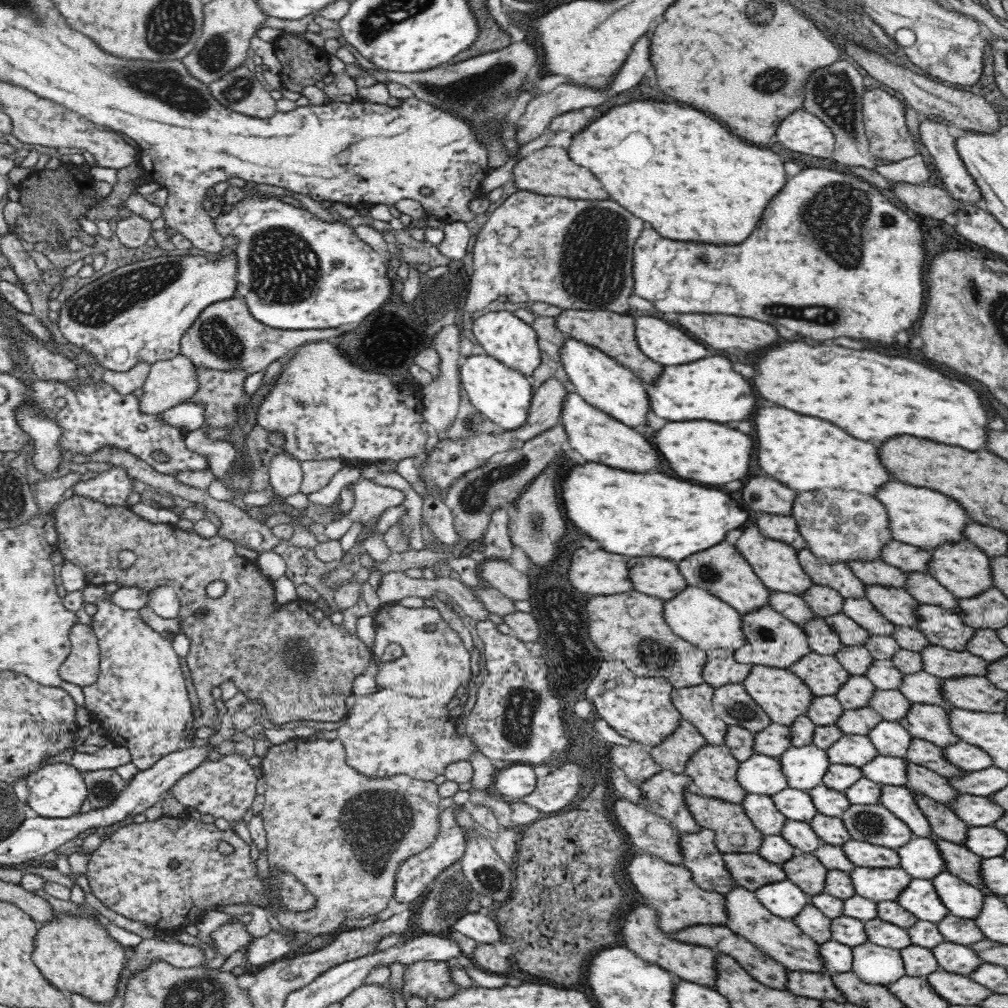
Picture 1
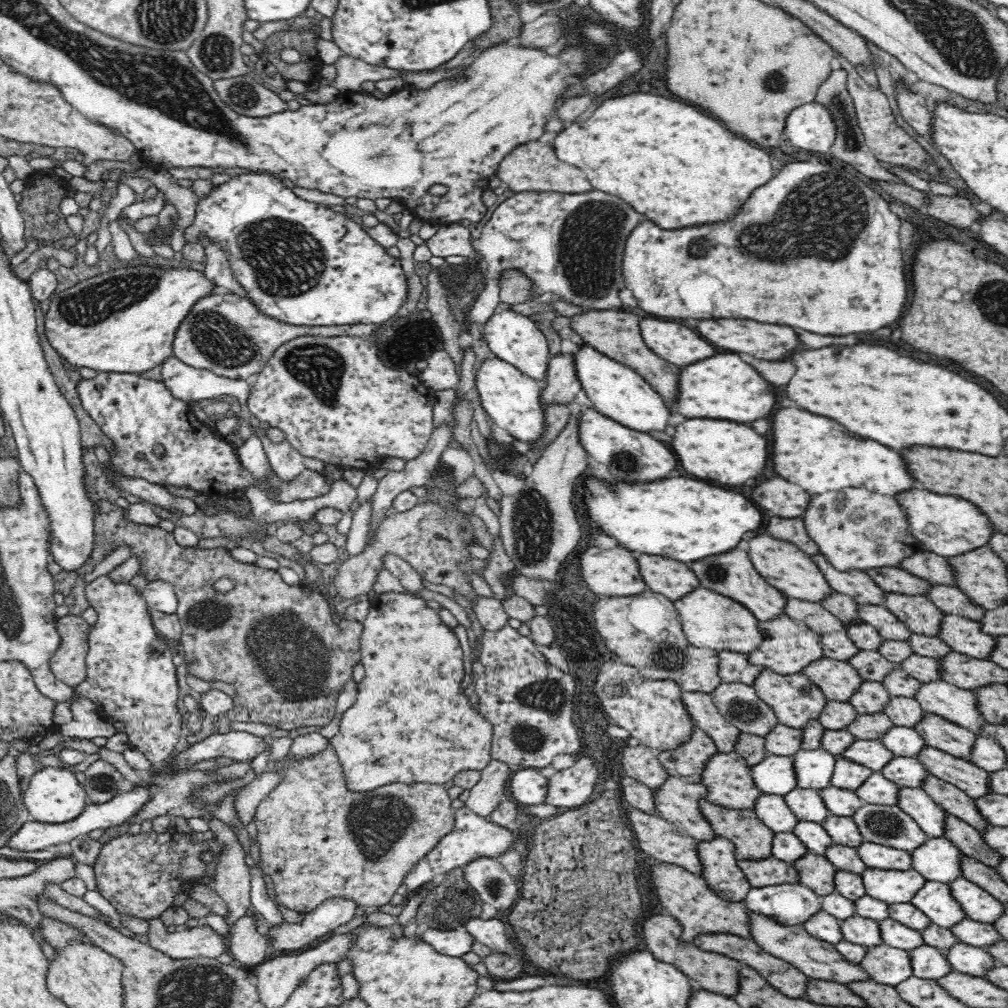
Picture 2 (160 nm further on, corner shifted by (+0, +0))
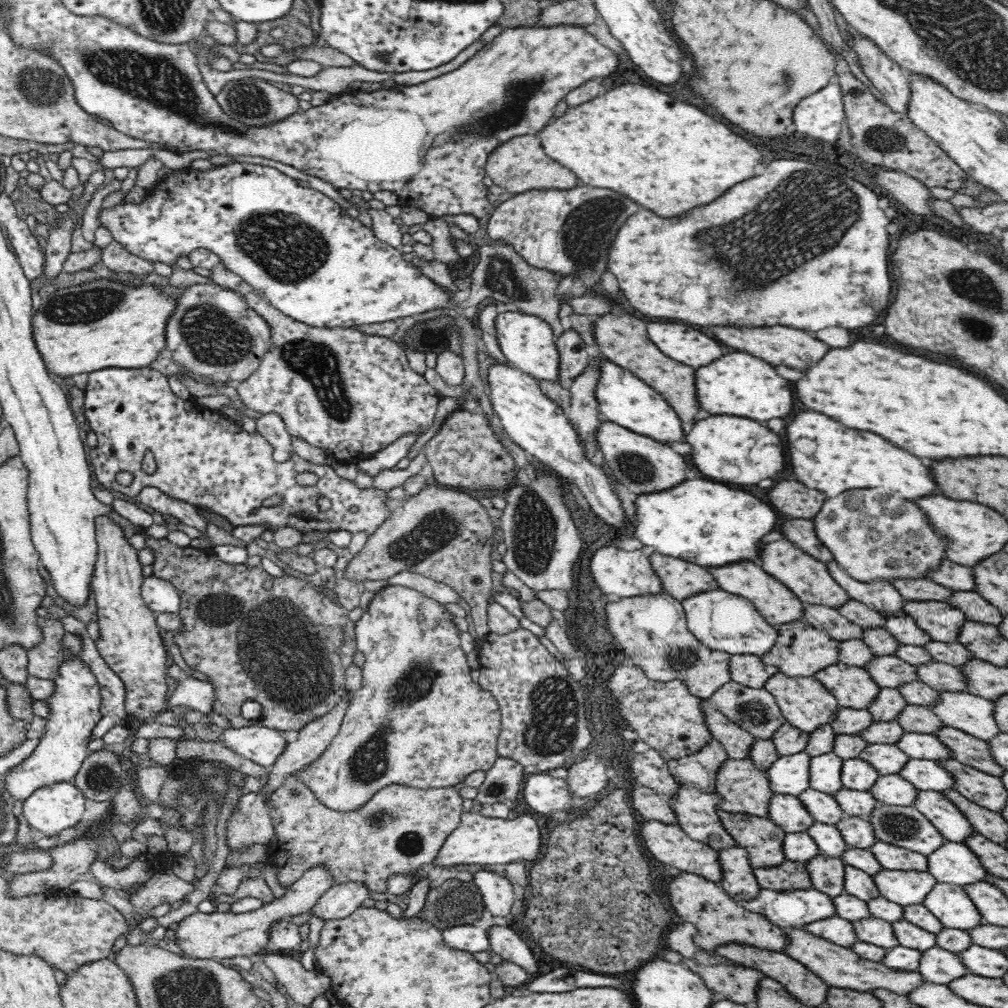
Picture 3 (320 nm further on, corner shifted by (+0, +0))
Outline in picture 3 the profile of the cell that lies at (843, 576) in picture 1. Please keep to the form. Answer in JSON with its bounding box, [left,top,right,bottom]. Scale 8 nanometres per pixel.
[827,560,906,616]

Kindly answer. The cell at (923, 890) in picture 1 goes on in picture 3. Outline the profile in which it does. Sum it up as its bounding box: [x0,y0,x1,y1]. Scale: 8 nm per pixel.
[923,882,984,931]

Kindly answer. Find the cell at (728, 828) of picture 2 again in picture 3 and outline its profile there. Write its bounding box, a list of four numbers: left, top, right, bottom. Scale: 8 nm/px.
[718,808,787,869]

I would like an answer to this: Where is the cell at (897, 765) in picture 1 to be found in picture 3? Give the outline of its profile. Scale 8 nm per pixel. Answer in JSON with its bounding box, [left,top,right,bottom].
[899,759,956,792]

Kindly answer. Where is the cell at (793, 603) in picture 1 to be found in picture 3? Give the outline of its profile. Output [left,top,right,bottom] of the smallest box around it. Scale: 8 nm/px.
[803,604,865,641]

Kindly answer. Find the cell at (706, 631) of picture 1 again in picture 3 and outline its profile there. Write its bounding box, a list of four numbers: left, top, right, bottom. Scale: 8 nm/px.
[682,589,779,657]

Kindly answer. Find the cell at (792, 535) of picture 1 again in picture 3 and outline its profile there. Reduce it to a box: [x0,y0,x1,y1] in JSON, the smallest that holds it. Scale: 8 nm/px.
[788,518,835,562]

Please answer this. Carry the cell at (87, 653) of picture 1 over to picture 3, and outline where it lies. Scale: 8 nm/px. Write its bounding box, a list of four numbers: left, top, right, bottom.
[28,619,65,680]

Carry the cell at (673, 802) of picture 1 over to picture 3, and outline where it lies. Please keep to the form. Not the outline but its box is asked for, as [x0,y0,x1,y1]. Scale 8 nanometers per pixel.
[670,785,737,852]

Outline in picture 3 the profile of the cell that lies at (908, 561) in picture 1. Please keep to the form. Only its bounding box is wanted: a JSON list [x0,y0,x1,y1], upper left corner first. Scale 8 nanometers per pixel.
[928,559,977,592]

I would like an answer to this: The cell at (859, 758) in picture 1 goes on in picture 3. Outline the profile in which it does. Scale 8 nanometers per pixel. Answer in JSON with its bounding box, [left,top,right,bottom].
[859,744,910,776]

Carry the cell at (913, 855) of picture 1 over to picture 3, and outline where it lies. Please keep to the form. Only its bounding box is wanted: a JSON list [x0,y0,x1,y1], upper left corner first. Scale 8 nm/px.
[927,841,988,886]

